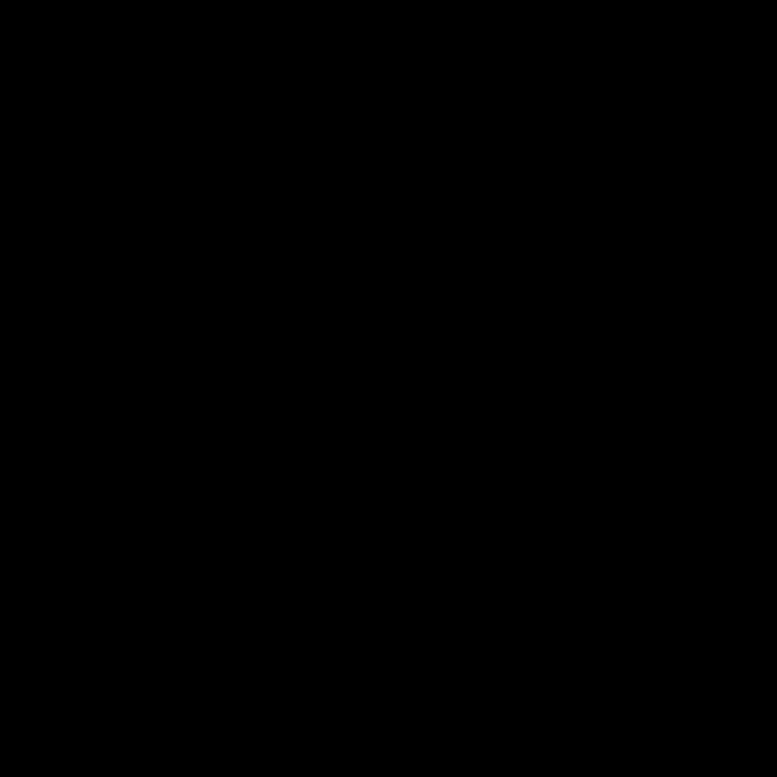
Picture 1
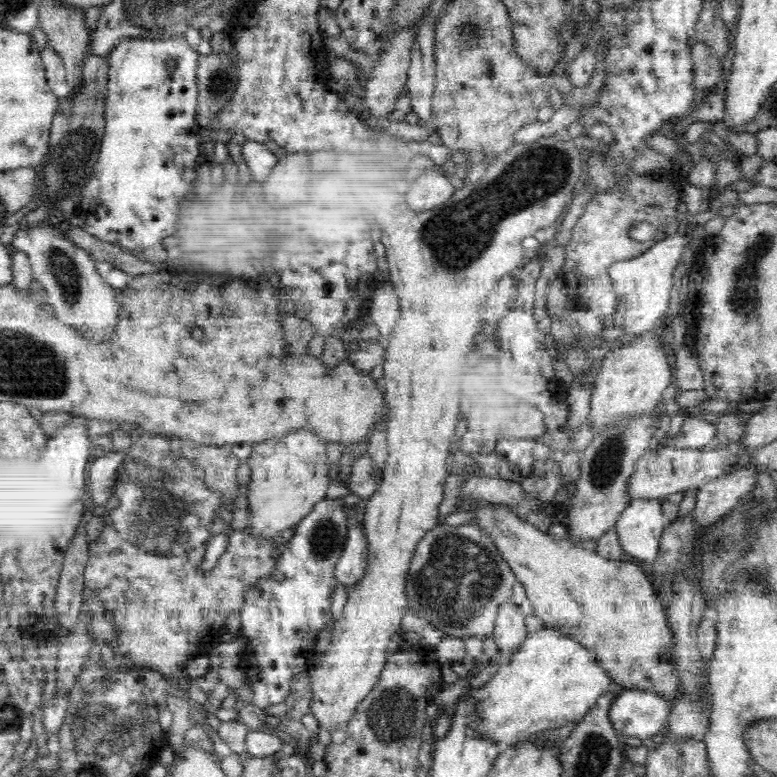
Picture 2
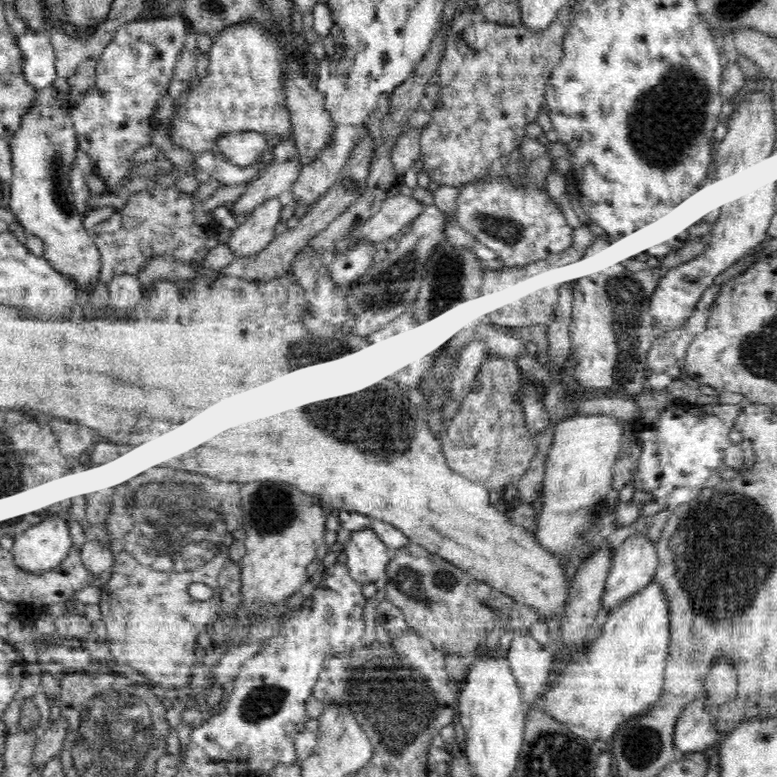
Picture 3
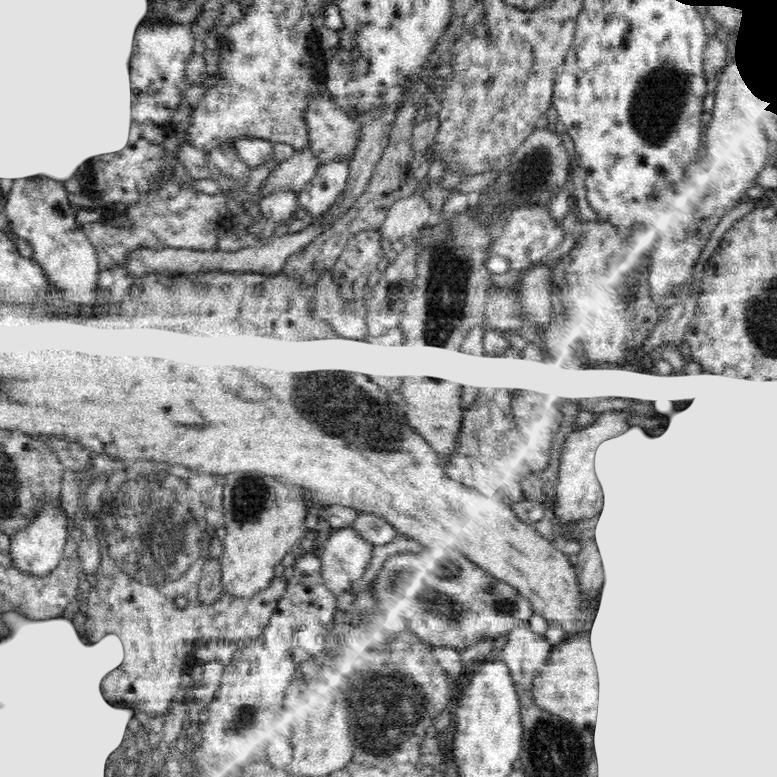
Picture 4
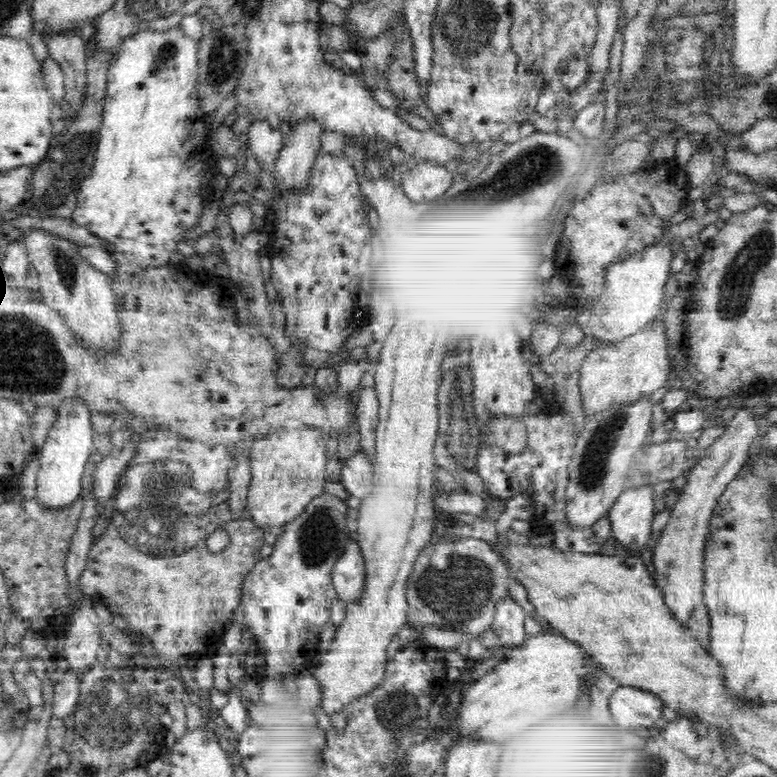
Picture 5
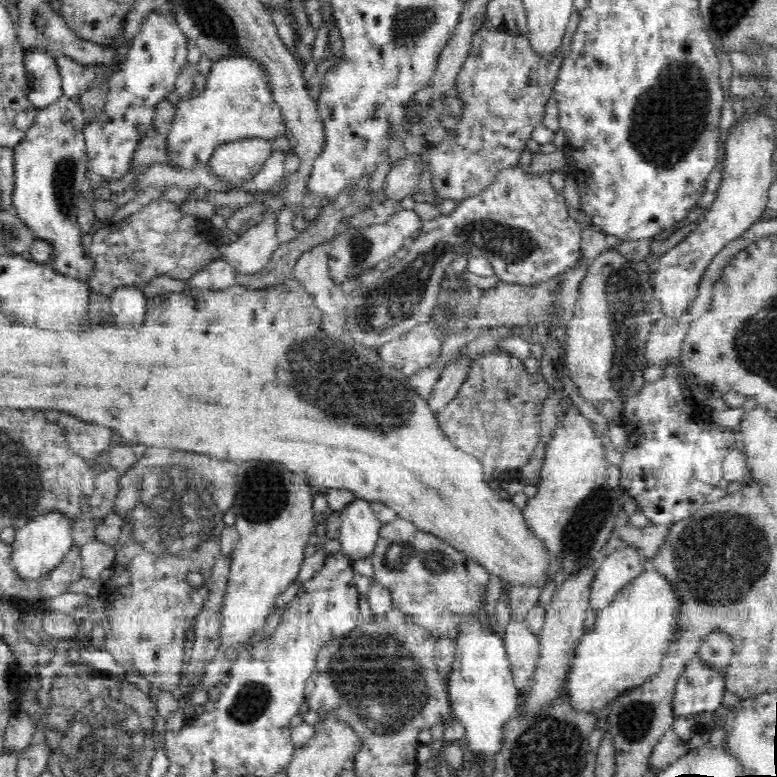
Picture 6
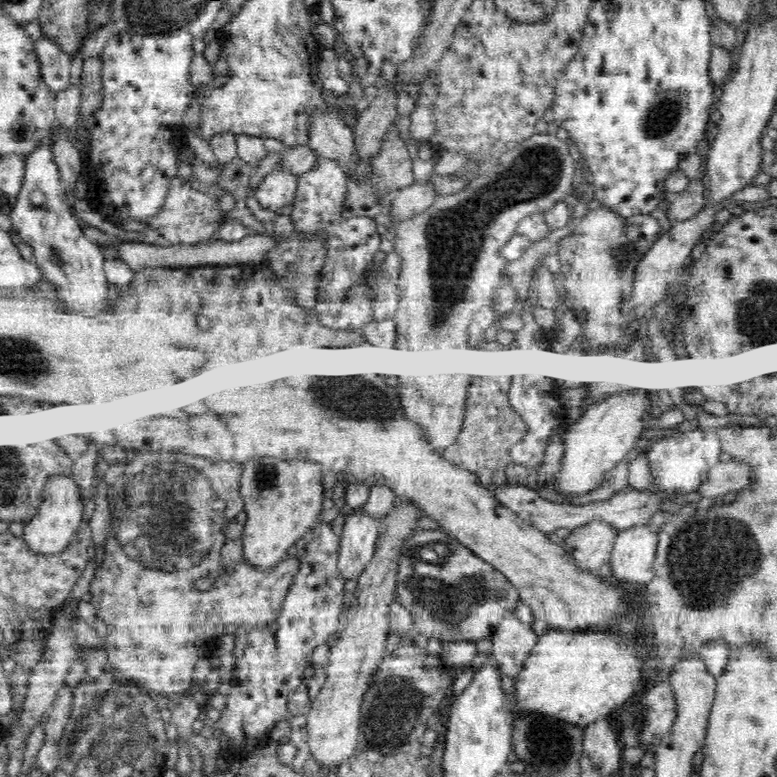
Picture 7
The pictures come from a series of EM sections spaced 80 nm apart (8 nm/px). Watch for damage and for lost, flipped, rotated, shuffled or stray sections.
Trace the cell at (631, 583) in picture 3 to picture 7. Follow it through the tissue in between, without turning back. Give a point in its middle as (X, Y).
(633, 560)

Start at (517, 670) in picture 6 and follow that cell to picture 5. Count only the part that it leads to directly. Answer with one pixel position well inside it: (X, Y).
(510, 616)

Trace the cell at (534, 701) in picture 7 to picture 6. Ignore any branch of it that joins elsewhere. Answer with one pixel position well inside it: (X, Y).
(626, 649)

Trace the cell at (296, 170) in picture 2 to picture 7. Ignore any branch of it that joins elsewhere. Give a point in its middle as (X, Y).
(278, 189)

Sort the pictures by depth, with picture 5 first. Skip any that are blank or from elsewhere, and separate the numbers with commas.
5, 2, 7, 4, 3, 6

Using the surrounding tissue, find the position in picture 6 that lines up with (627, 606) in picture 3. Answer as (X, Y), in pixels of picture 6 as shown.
(621, 593)

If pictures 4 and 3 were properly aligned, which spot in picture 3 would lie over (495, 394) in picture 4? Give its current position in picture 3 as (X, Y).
(497, 369)

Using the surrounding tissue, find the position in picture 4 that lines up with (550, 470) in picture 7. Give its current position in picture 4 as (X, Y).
(559, 479)

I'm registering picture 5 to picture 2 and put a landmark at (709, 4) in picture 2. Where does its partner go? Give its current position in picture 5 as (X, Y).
(704, 1)

